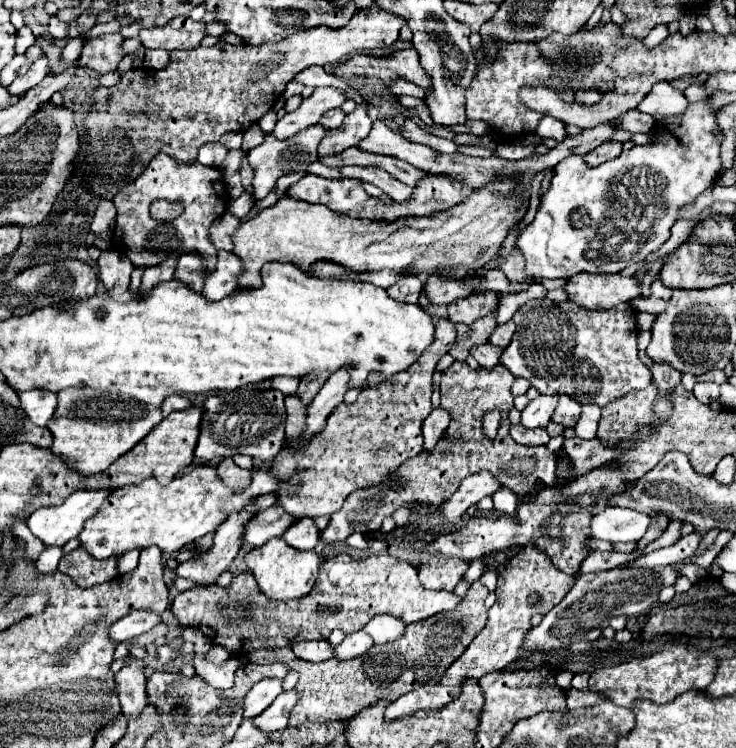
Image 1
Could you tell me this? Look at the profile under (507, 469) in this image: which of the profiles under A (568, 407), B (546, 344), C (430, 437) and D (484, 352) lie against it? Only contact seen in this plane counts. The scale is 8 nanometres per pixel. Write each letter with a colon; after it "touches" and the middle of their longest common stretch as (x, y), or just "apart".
A: apart
B: touches (508, 369)
C: touches (445, 428)
D: touches (490, 367)

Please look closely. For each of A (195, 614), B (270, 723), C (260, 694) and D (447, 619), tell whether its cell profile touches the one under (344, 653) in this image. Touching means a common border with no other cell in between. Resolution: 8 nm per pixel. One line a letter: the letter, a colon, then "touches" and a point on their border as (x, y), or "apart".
A: touches (354, 631)
B: apart
C: apart
D: touches (355, 658)

